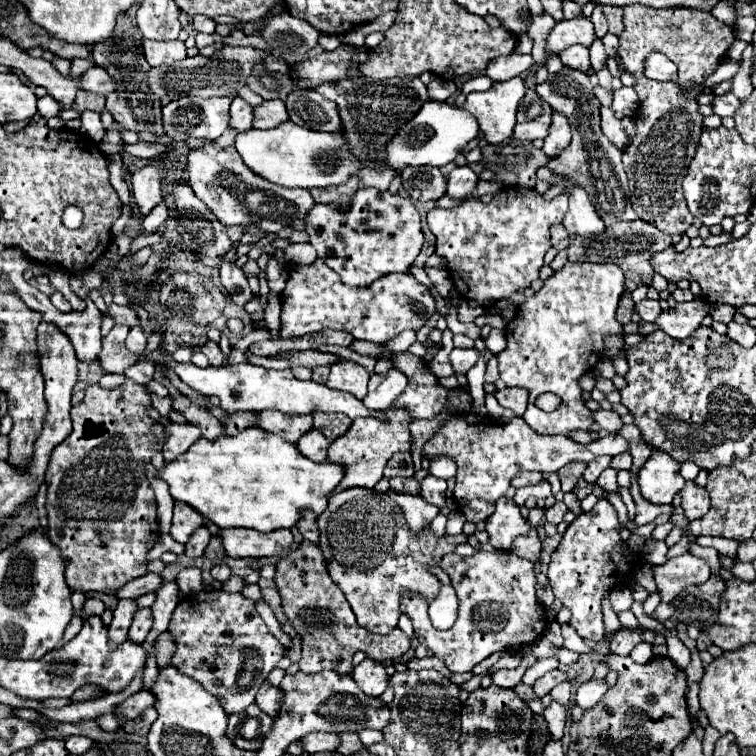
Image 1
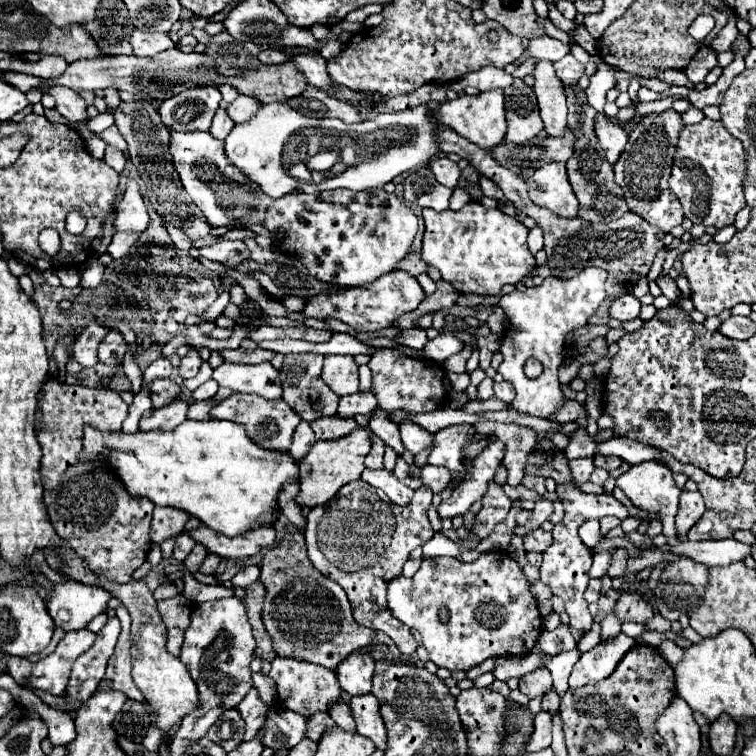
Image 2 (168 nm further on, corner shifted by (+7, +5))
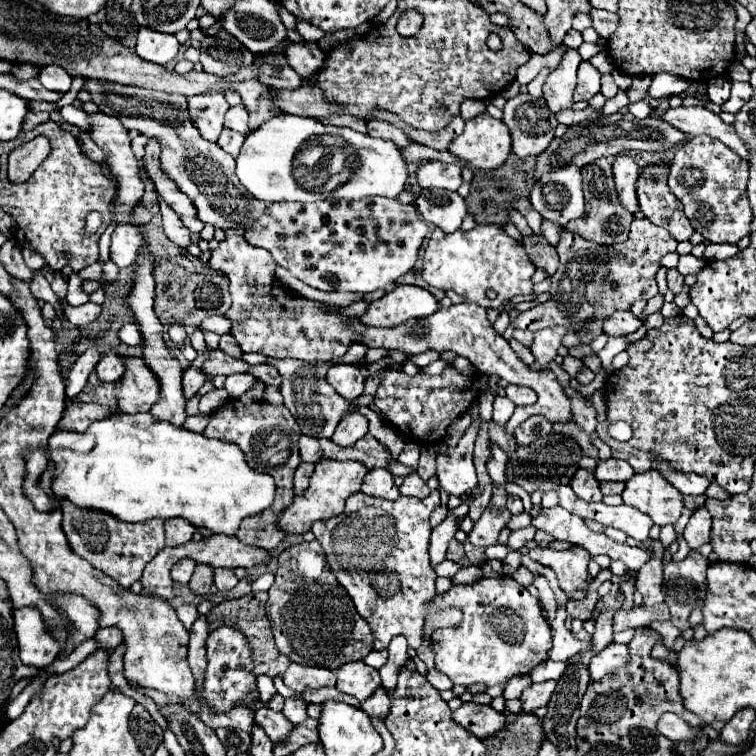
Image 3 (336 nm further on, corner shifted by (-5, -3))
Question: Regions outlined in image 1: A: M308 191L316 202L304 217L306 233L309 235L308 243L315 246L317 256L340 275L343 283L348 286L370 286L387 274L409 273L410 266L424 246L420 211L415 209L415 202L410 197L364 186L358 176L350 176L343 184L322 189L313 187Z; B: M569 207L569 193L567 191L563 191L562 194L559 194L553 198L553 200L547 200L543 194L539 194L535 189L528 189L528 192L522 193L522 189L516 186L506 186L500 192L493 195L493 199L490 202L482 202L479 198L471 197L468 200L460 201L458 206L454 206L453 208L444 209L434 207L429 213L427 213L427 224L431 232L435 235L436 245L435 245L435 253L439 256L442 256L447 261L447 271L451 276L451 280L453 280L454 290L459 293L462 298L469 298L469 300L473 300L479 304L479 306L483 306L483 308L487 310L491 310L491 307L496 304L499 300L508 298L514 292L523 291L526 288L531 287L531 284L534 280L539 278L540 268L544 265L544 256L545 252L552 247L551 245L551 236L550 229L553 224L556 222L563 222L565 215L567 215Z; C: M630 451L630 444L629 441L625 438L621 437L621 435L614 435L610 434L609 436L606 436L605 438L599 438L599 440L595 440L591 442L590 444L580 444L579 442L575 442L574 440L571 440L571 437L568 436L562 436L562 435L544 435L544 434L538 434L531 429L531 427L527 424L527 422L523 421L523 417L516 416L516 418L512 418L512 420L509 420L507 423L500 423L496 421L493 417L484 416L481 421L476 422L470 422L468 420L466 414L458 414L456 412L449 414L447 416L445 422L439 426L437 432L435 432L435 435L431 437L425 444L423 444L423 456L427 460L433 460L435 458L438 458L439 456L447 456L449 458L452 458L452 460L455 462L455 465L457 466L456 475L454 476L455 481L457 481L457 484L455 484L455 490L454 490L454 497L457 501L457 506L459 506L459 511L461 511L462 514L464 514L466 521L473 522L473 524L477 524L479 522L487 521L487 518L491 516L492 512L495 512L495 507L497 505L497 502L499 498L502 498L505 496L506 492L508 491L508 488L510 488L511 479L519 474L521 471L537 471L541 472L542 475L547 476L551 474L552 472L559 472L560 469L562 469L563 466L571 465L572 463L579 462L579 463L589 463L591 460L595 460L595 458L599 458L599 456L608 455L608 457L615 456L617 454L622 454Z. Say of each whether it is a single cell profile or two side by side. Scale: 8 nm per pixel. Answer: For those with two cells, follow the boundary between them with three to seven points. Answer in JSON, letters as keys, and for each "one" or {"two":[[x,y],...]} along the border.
{"A":{"two":[[361,184],[350,198],[349,205],[345,210],[339,209],[330,202],[316,203]]},"B":"one","C":"one"}

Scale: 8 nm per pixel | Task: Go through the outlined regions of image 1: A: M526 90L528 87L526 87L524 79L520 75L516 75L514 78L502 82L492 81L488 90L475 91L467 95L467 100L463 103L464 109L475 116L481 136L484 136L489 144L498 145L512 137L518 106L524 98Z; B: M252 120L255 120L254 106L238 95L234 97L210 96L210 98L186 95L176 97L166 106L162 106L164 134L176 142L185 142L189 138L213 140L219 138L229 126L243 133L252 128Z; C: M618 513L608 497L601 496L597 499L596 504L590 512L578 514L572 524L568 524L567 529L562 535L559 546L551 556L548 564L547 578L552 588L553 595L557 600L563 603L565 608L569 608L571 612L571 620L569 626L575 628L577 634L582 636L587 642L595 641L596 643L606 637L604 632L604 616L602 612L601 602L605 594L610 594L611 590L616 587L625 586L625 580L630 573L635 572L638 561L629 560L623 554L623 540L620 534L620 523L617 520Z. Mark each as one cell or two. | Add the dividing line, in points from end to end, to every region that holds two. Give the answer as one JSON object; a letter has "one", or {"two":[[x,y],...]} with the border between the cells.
{"A":"one","B":{"two":[[232,97],[228,111],[230,125]]},"C":"one"}

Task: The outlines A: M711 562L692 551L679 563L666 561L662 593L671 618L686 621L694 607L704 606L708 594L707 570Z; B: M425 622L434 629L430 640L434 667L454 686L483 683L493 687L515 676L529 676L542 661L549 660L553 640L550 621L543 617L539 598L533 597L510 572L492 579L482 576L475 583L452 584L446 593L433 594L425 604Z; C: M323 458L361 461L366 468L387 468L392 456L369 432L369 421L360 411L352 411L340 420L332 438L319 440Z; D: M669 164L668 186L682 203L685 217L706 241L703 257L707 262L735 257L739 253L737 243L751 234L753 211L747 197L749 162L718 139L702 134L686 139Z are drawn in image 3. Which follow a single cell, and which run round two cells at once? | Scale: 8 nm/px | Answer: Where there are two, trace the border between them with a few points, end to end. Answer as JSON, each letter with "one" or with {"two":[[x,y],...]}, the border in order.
{"A":"one","B":{"two":[[425,618],[451,607],[461,612],[461,621],[455,627],[439,627],[434,630]]},"C":{"two":[[369,432],[353,444],[347,446],[342,446],[331,440]]},"D":{"two":[[706,242],[727,242],[735,245]]}}

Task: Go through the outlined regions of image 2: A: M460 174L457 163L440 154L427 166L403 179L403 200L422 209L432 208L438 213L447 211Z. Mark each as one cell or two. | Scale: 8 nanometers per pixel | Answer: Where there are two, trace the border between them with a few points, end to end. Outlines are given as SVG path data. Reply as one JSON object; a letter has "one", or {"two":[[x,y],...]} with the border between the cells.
{"A":{"two":[[427,166],[442,184],[452,190]]}}

